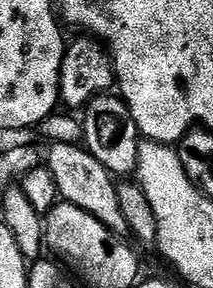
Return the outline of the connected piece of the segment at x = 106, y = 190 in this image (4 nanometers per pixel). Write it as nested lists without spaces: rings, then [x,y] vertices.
[[[56,143],[49,148],[51,151],[44,155],[45,166],[49,167],[52,177],[56,177],[58,194],[63,200],[80,209],[84,213],[92,213],[96,221],[104,224],[114,235],[127,234],[124,213],[120,213],[118,188],[115,176],[106,171],[104,165],[90,155],[85,146]]]

